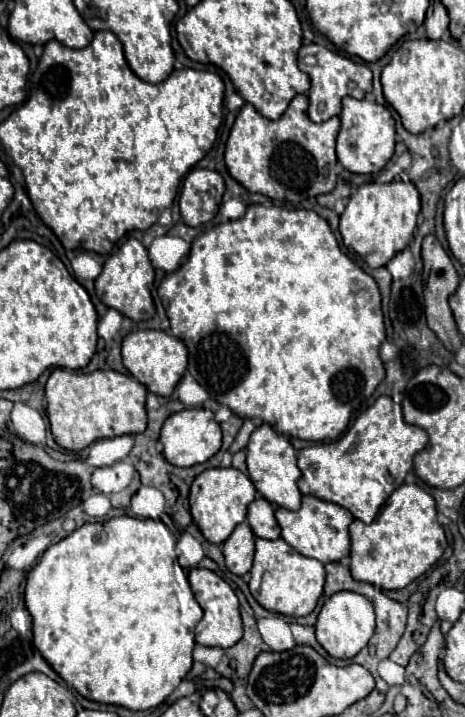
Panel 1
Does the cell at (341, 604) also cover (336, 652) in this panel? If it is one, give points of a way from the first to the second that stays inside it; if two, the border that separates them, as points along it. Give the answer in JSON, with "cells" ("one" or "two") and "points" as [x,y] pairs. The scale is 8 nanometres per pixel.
{"cells":"one","points":[[339,649]]}

